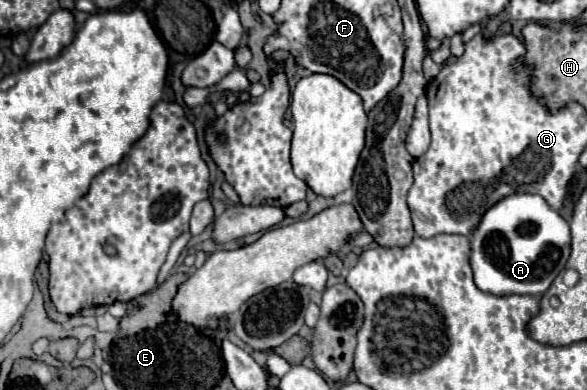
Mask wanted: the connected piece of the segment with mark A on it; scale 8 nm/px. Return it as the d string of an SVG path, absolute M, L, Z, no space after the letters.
M512 194L494 204L472 234L472 270L480 290L542 296L570 258L570 226L538 194Z

